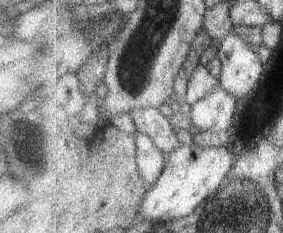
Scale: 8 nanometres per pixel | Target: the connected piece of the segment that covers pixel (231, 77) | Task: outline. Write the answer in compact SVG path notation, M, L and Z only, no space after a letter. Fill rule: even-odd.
M234 33L221 40L217 57L223 63L220 87L239 99L256 87L264 73L264 65L256 49Z

